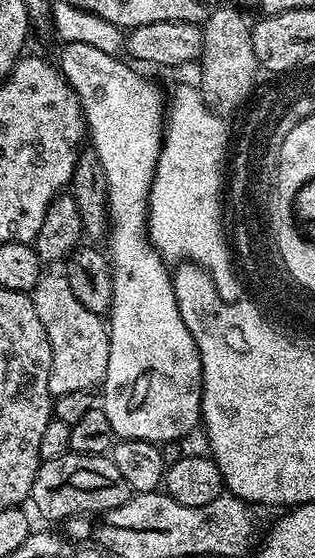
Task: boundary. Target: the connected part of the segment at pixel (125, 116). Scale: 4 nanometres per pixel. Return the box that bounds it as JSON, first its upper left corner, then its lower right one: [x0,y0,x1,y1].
[56,42,202,443]

